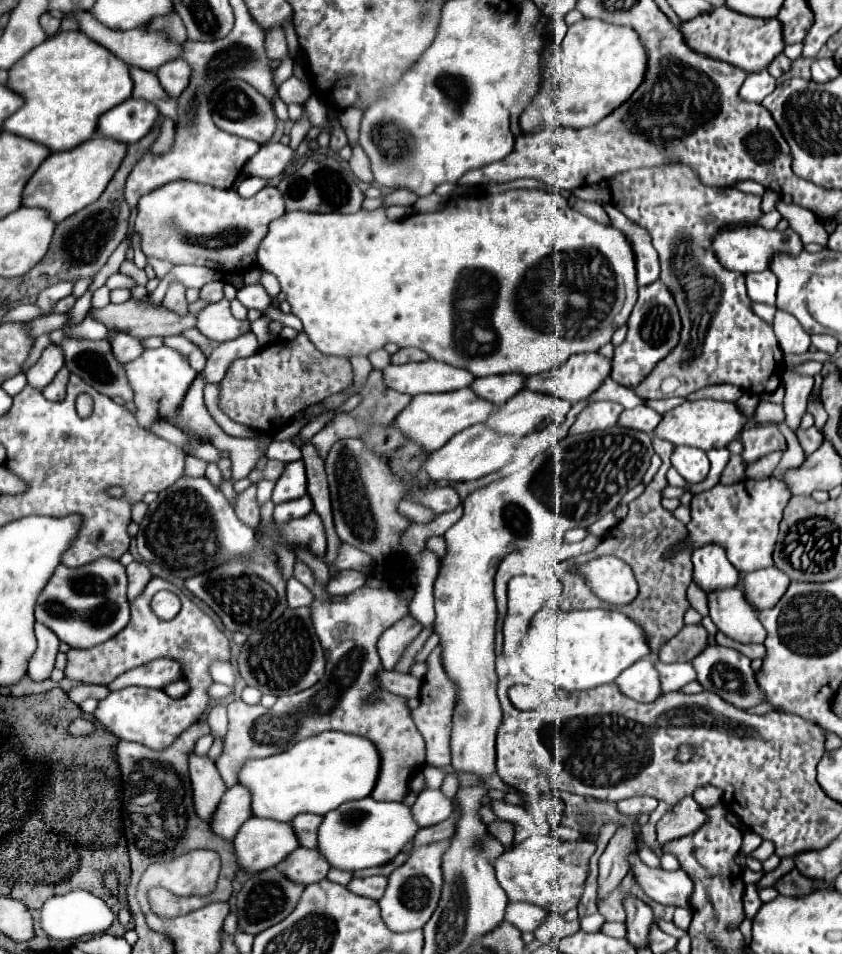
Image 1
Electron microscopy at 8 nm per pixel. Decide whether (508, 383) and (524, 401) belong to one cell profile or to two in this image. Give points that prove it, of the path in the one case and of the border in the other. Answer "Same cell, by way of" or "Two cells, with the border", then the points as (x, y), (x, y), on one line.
Two cells, with the border (499, 405), (505, 404), (510, 398), (513, 398), (518, 392), (525, 389)

